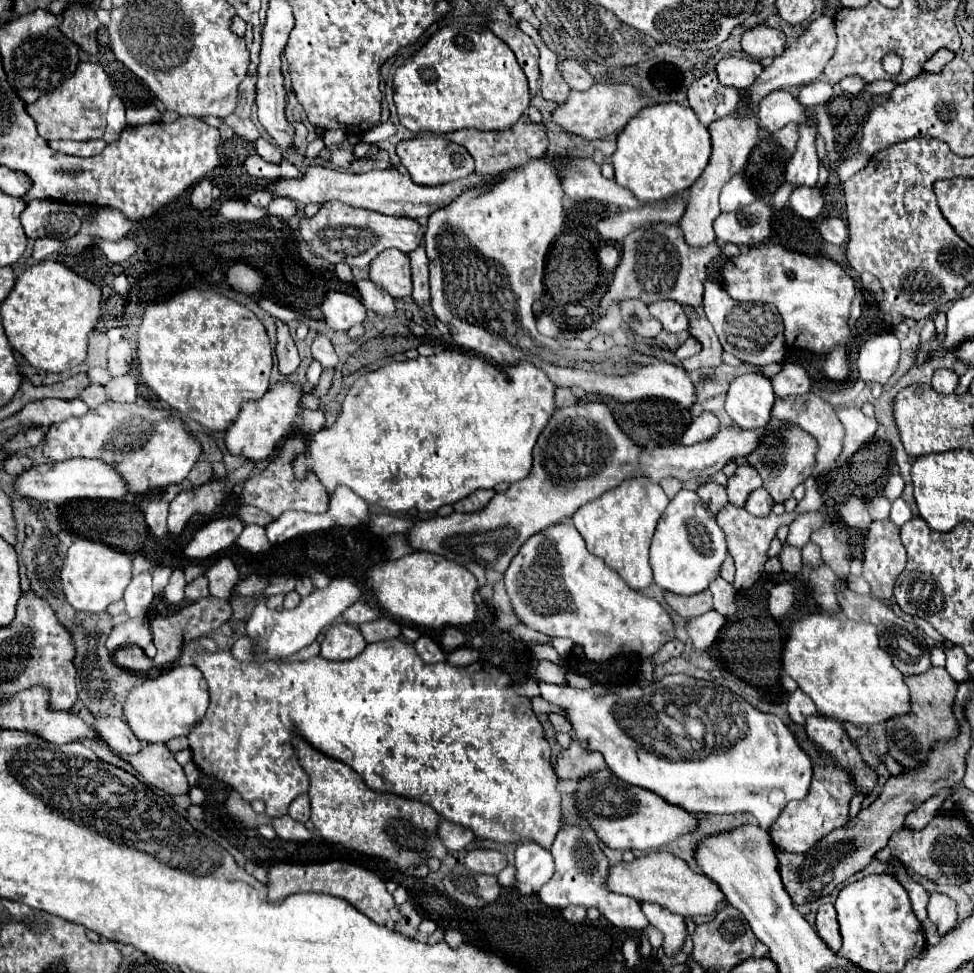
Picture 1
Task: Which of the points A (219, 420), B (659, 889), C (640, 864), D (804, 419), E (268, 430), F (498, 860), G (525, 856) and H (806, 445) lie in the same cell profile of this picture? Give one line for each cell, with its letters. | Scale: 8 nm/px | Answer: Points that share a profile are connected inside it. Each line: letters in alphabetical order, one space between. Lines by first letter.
A
B C
D
E
F
G
H

